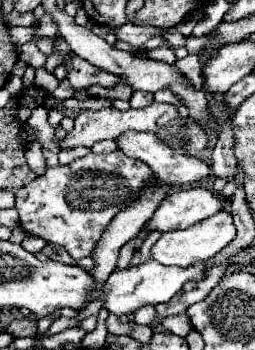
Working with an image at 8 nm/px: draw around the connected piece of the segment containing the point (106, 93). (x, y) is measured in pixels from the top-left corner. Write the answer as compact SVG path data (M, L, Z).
M119 77L117 87L89 87L87 93L91 97L101 97L101 99L129 99L133 95L133 87L129 87L129 83L125 83L125 79Z

